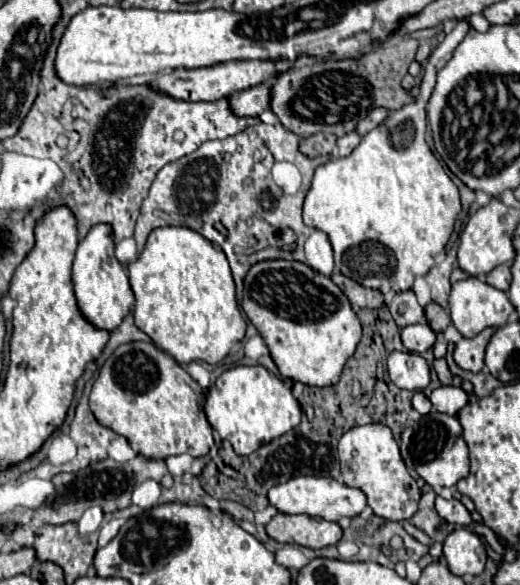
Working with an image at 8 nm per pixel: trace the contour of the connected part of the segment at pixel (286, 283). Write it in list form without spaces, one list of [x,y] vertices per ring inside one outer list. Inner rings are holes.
[[[266,260],[254,264],[244,278],[242,310],[246,312],[248,320],[256,326],[260,336],[266,340],[270,348],[270,356],[278,366],[280,376],[290,378],[294,382],[302,382],[306,386],[324,388],[336,384],[340,380],[346,360],[354,354],[356,344],[362,338],[360,320],[350,308],[350,302],[344,296],[344,292],[336,284],[332,284],[328,276],[320,276],[312,272],[312,268],[308,268],[302,262]]]

